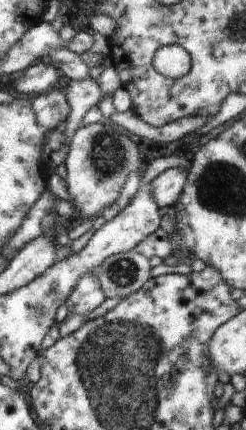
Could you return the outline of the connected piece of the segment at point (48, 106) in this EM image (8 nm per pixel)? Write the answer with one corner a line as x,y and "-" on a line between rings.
57,89
34,95
31,98
31,107
37,123
45,129
45,133
59,129
61,123
66,121
71,113
66,95

